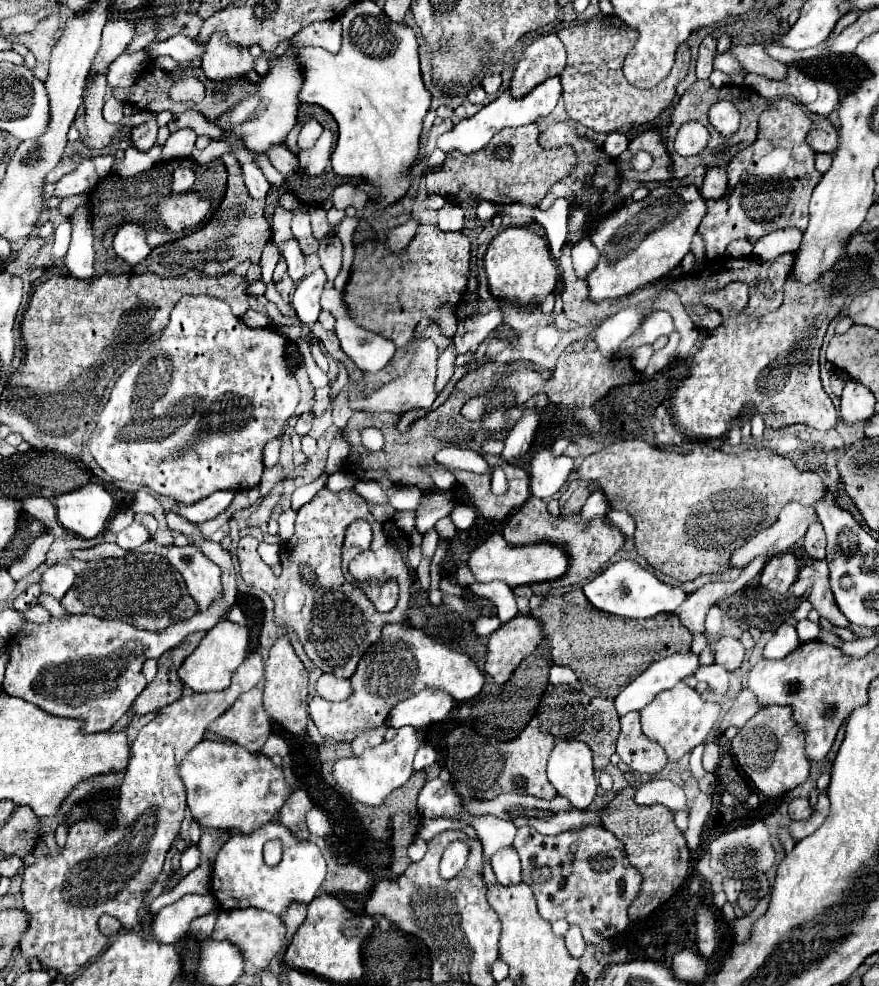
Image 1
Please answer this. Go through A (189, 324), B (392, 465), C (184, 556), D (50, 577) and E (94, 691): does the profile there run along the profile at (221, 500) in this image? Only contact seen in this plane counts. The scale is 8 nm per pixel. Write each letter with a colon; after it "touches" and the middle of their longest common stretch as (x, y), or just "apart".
A: touches (204, 497)
B: apart
C: apart
D: apart
E: touches (182, 517)

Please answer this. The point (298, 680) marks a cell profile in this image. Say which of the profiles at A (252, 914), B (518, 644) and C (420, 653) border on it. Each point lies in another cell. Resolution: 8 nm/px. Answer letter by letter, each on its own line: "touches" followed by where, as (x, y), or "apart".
A: apart
B: apart
C: touches (307, 706)

